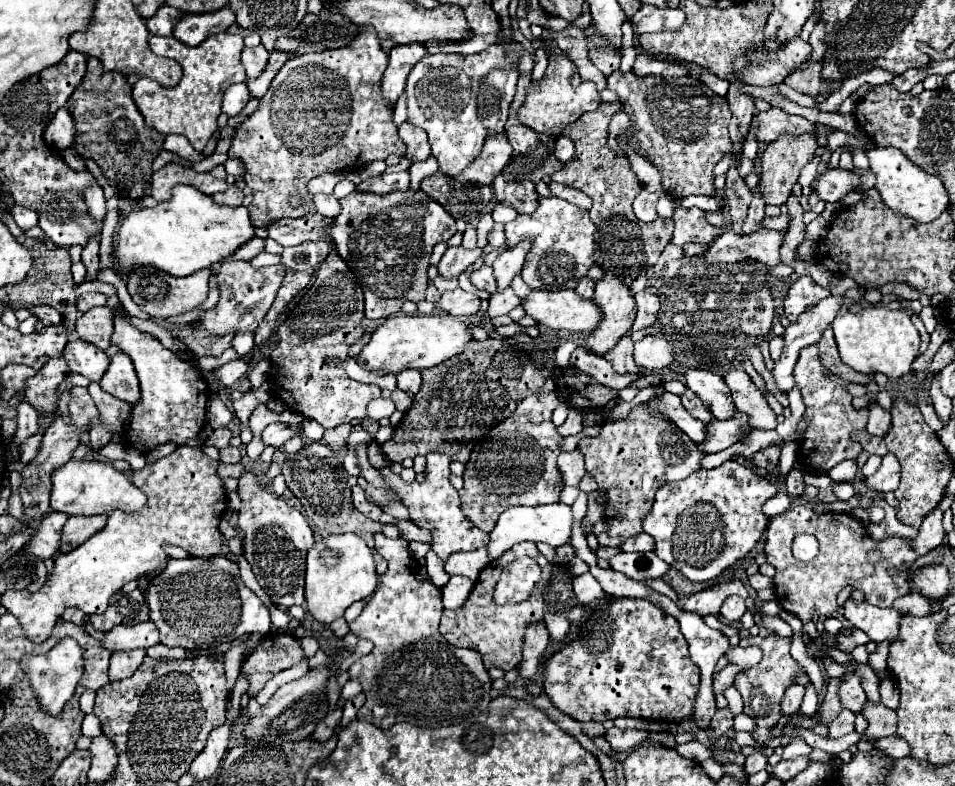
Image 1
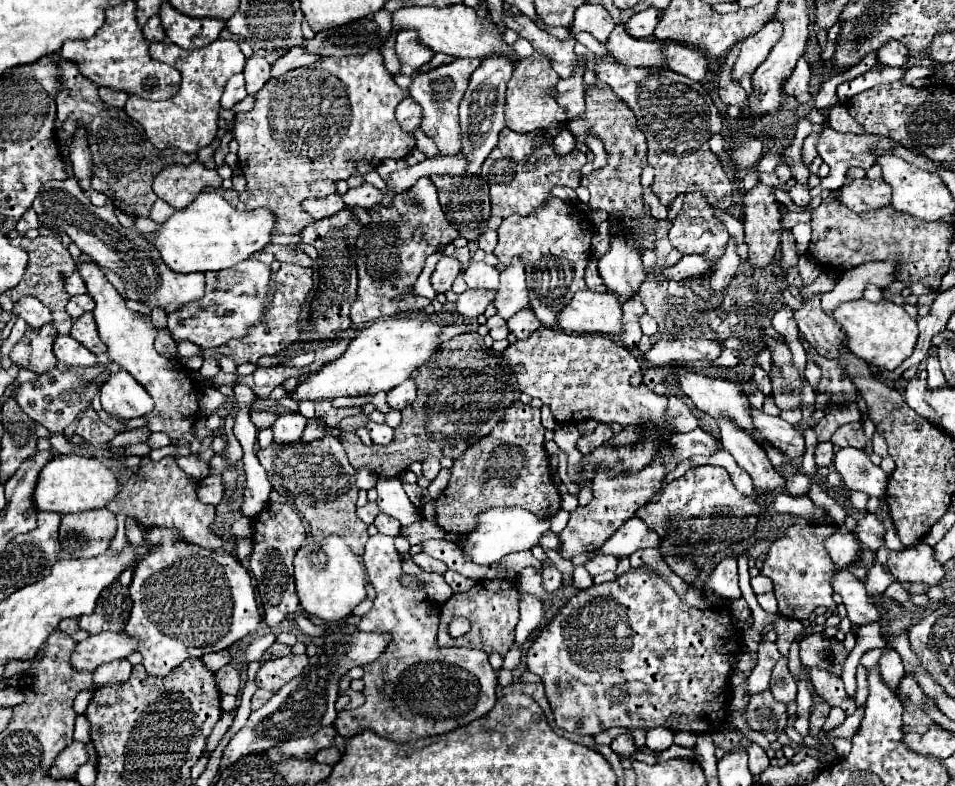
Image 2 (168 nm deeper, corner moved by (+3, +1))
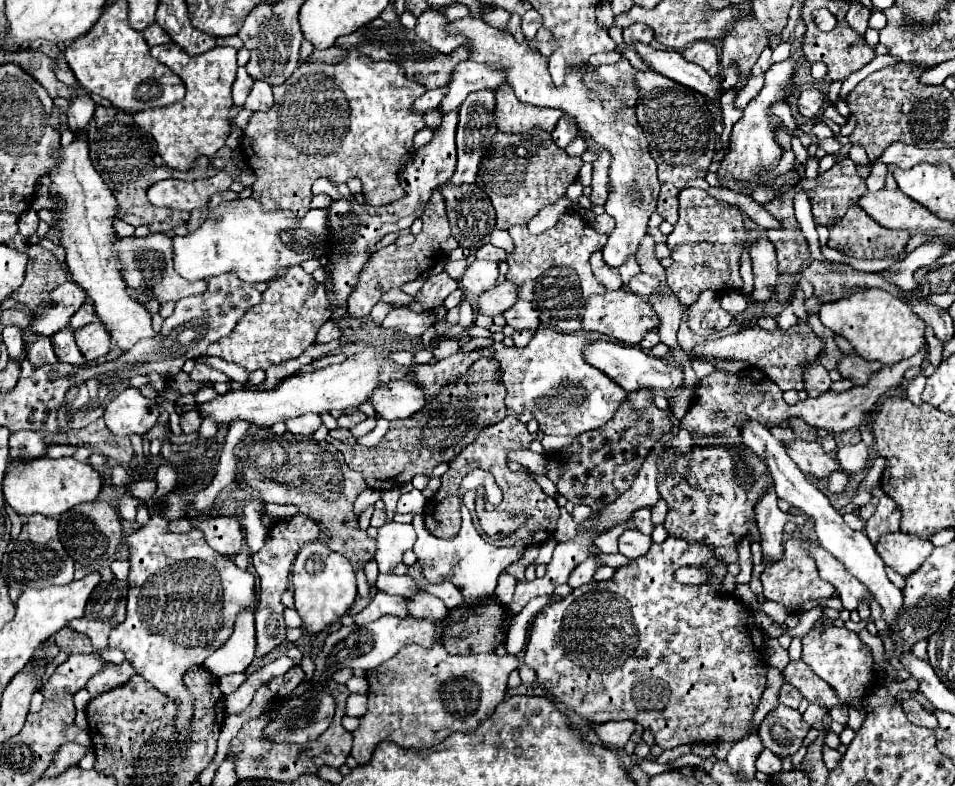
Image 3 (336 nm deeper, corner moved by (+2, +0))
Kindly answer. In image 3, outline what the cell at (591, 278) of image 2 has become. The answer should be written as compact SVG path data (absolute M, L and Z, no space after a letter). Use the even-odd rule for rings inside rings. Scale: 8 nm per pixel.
M595 251L591 255L591 269L593 269L593 275L595 279L599 279L607 291L611 289L619 289L623 283L621 283L621 277L619 277L619 271L611 269L605 265L603 257L601 257L601 251Z

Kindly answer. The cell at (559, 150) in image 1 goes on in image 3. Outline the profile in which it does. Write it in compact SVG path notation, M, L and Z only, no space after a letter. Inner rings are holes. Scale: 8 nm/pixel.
M563 115L551 135L553 135L553 141L555 141L561 149L565 149L565 147L579 135L579 129L575 127L575 123L571 123L571 121Z

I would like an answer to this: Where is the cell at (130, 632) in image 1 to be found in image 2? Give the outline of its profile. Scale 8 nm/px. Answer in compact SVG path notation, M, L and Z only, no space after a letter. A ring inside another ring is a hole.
M98 632L88 636L84 642L76 644L70 664L76 672L90 672L98 666L118 660L118 654L132 654L134 638L128 638L122 632Z

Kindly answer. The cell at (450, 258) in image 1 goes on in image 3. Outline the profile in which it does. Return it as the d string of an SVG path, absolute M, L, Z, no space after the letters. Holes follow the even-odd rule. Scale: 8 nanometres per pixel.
M441 271L441 273L437 273L437 275L429 277L429 279L423 283L423 287L421 287L421 289L417 291L417 295L415 295L415 303L411 303L409 307L415 309L415 311L433 309L433 307L441 305L441 303L447 299L447 295L449 295L451 291L455 291L457 287L459 287L459 281L453 279L453 277L449 277L447 271Z

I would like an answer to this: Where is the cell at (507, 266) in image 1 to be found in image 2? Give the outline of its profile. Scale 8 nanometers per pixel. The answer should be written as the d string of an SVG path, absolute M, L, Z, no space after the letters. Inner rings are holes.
M514 258L510 268L500 272L500 288L494 306L504 320L512 318L518 310L528 308L528 290L524 282L522 262L518 262L518 258Z

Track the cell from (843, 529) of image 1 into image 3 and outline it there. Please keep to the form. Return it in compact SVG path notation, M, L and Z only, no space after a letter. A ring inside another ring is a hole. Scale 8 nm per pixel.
M795 535L795 537L787 539L785 551L783 551L783 559L779 563L771 565L771 567L765 567L765 571L761 573L763 595L769 601L781 603L789 613L799 613L803 603L817 601L817 599L823 599L823 597L831 597L835 593L835 589L827 581L823 581L819 577L819 571L817 571L815 561L811 559L809 551L803 549L803 543L805 541L809 541L809 539L803 537L803 535Z

